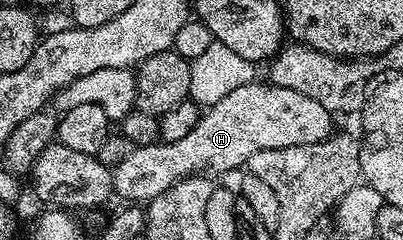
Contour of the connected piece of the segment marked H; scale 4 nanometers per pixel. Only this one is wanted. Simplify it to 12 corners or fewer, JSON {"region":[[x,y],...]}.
{"region":[[236,87],[176,141],[136,145],[116,198],[150,203],[259,149],[332,136],[302,89]]}

